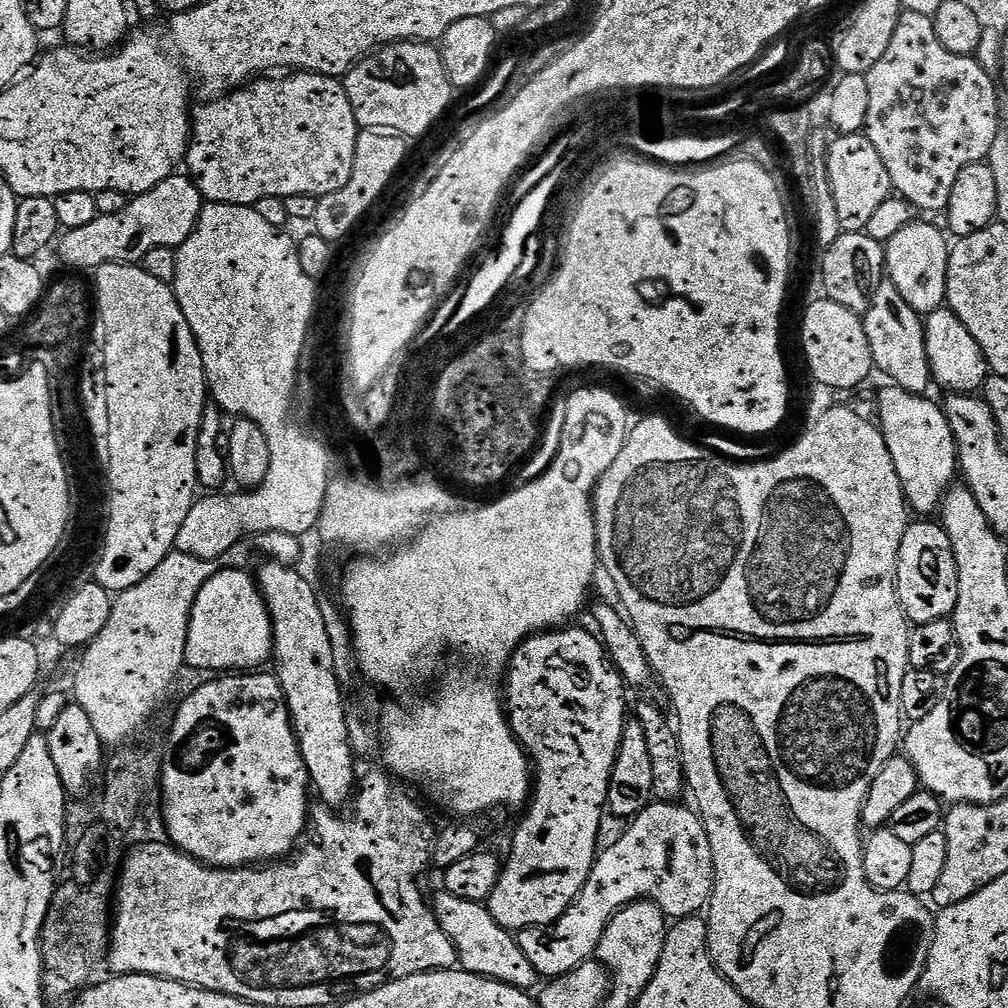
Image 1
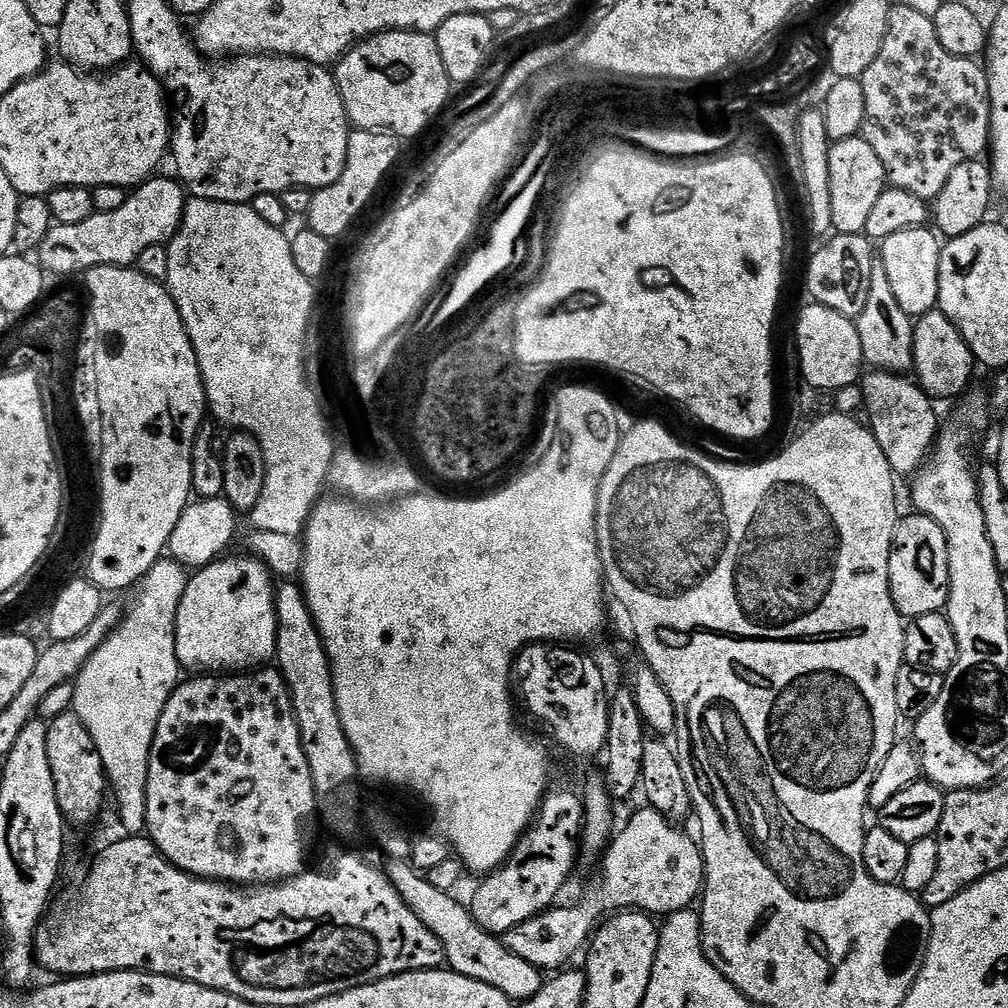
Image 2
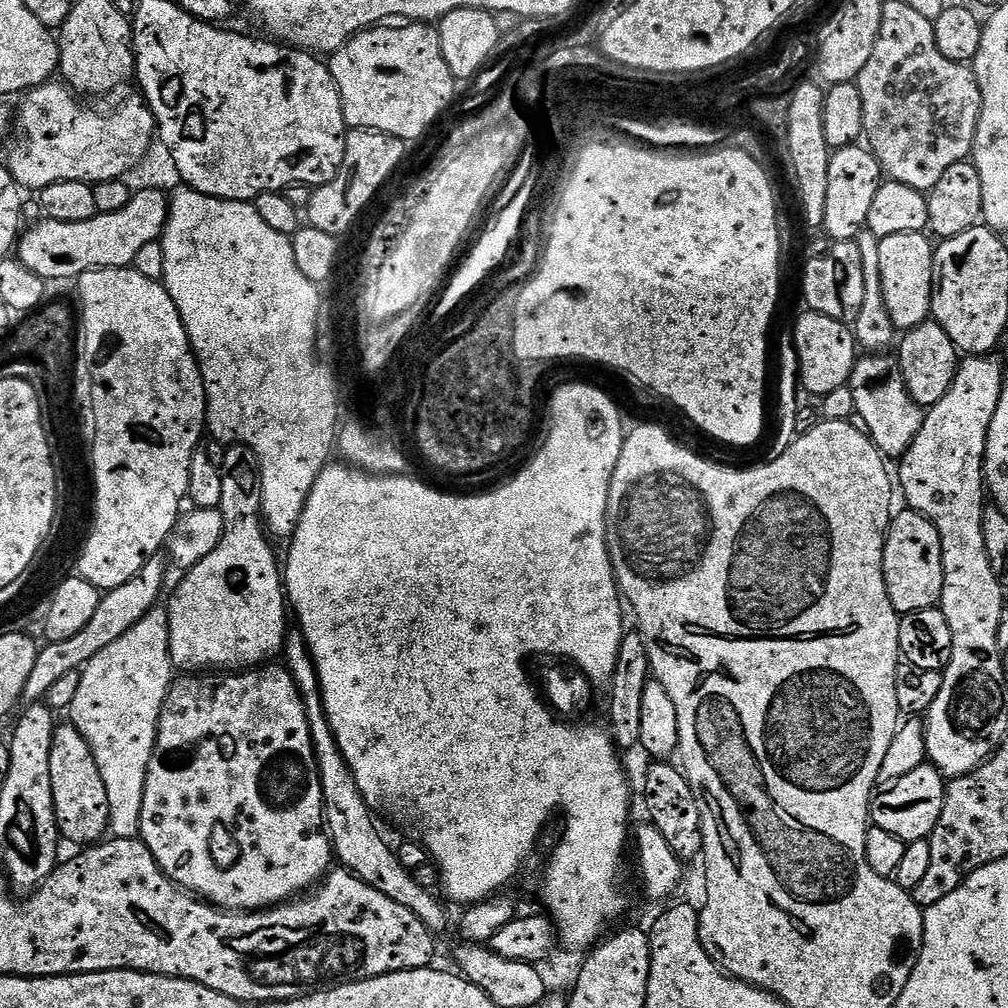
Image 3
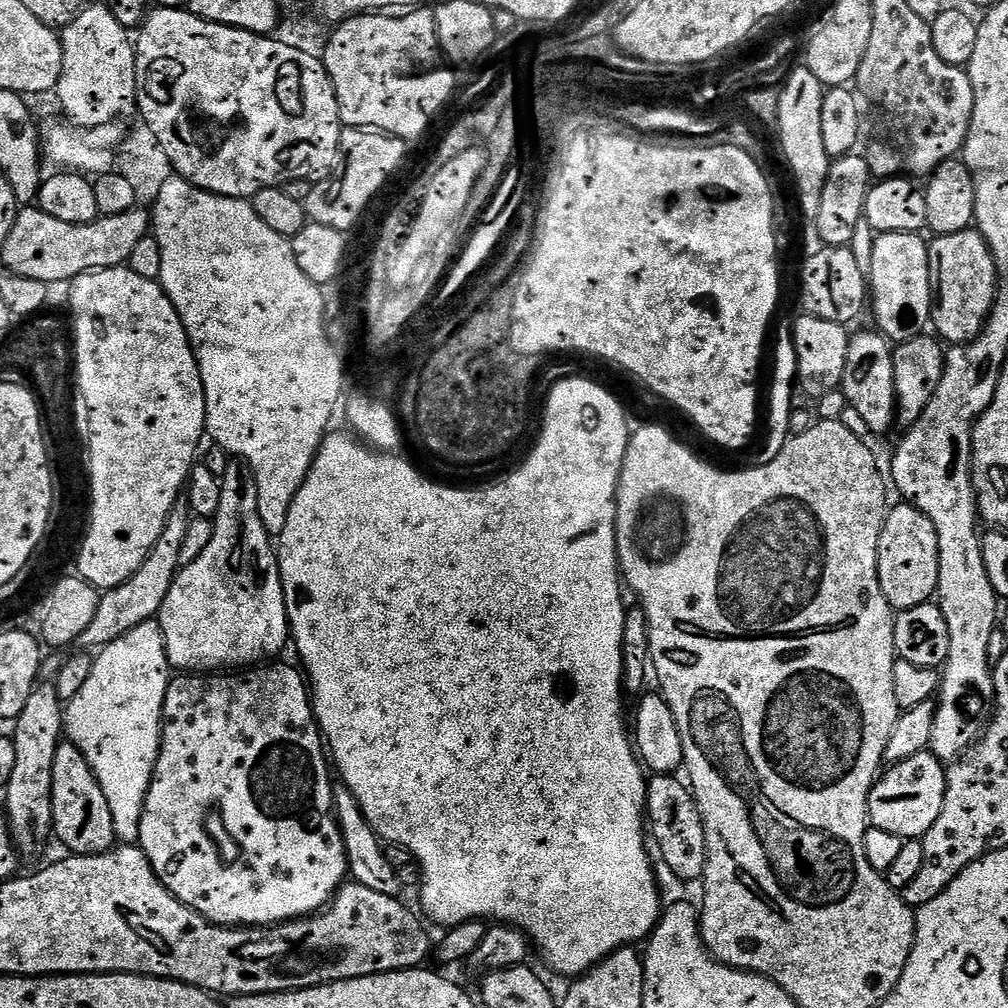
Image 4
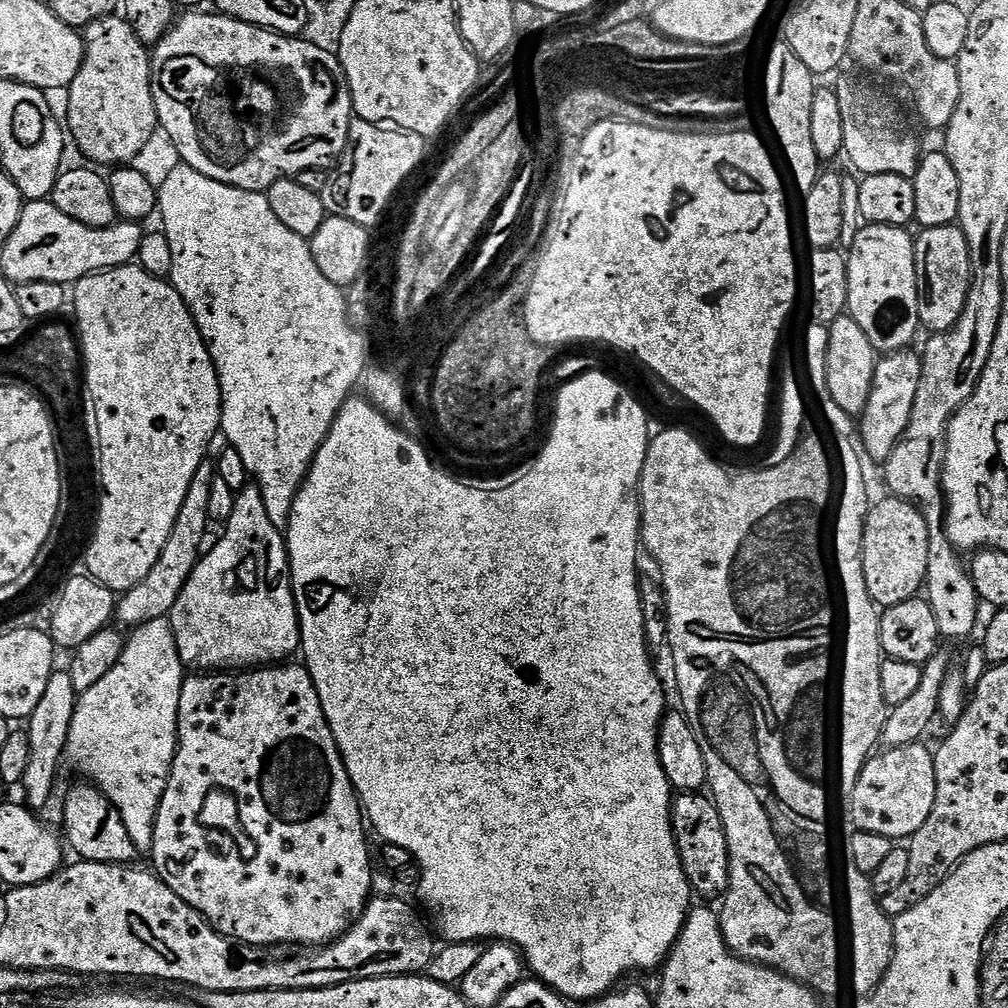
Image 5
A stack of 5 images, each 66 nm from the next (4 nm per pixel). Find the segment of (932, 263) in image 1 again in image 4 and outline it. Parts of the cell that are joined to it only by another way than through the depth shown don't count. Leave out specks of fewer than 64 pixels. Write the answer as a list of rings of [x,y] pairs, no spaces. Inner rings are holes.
[[[881,232],[873,242],[871,267],[866,271],[866,283],[870,289],[870,312],[872,308],[876,315],[875,327],[880,335],[896,344],[905,344],[907,340],[925,335],[932,318],[930,262],[928,244],[924,238],[915,232]]]

